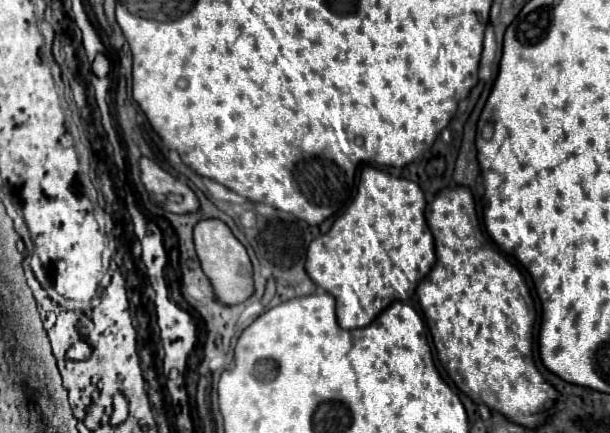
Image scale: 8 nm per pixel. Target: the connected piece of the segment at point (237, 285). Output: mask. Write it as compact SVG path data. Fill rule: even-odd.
M201 219L193 227L195 249L205 275L213 281L217 299L225 305L235 305L251 297L253 293L253 269L245 247L235 239L231 229L221 219ZM211 253L211 255L209 255Z

